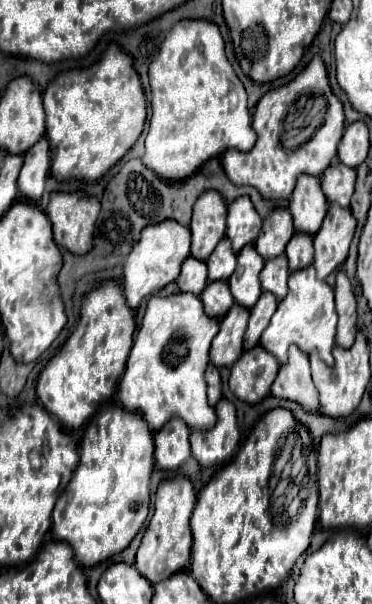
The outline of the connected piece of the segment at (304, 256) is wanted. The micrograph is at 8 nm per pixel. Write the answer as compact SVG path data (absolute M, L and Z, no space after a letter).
M295 233L295 237L291 237L291 241L285 249L291 271L299 271L299 269L305 269L311 265L311 261L313 261L311 241L313 241L313 237L307 233Z

